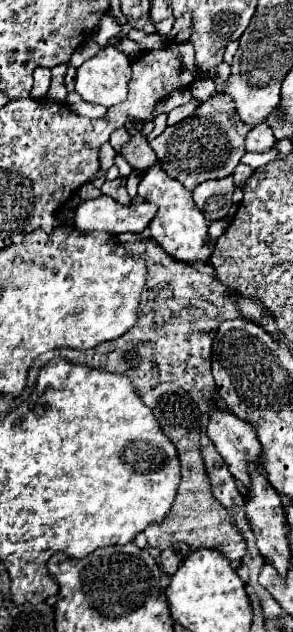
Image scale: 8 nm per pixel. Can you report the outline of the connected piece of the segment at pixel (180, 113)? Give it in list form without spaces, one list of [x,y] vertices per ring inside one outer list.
[[[192,98],[192,100],[190,100],[188,104],[184,104],[184,106],[174,108],[174,110],[168,114],[168,124],[176,124],[176,122],[192,116],[192,112],[194,112],[196,108],[198,108],[198,100],[196,100],[196,98]]]

